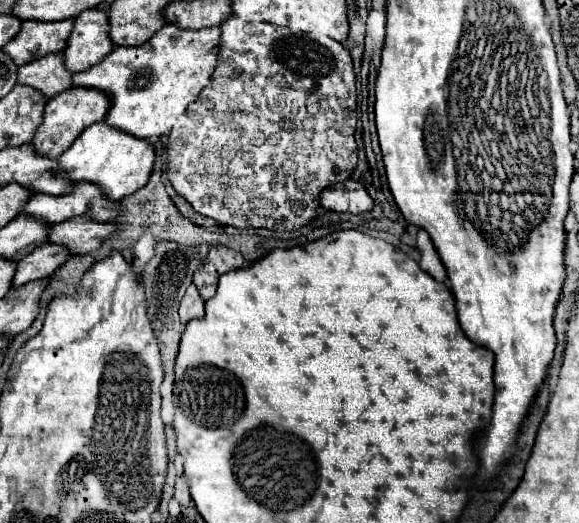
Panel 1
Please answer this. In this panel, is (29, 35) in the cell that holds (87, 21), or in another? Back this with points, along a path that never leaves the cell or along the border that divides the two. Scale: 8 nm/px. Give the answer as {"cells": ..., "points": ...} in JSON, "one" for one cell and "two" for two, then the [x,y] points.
{"cells":"two","points":[[64,52],[64,48],[66,48],[68,43],[68,36],[71,36],[72,28],[74,27],[75,18]]}

